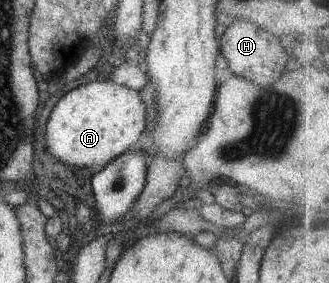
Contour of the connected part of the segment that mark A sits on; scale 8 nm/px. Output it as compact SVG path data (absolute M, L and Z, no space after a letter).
M110 80L93 81L72 88L54 104L46 124L46 146L62 164L94 170L133 148L145 127L146 106L138 91Z

